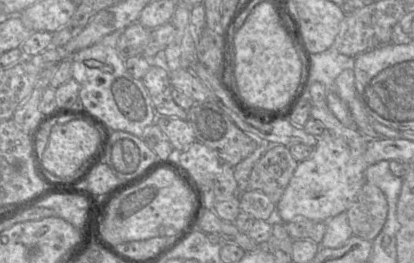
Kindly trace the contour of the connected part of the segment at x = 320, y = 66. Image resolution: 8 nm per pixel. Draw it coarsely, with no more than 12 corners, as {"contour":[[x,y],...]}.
{"contour":[[335,49],[310,53],[304,91],[314,82],[329,90],[356,57]]}

